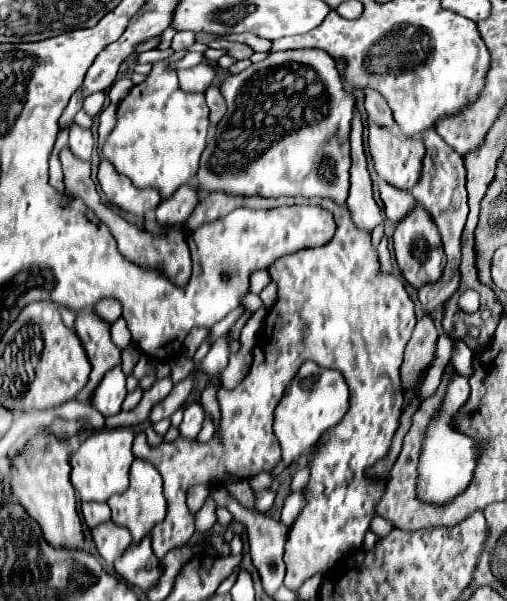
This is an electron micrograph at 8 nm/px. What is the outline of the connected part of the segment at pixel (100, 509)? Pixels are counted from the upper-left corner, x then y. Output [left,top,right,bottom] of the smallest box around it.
[81,502,111,528]

